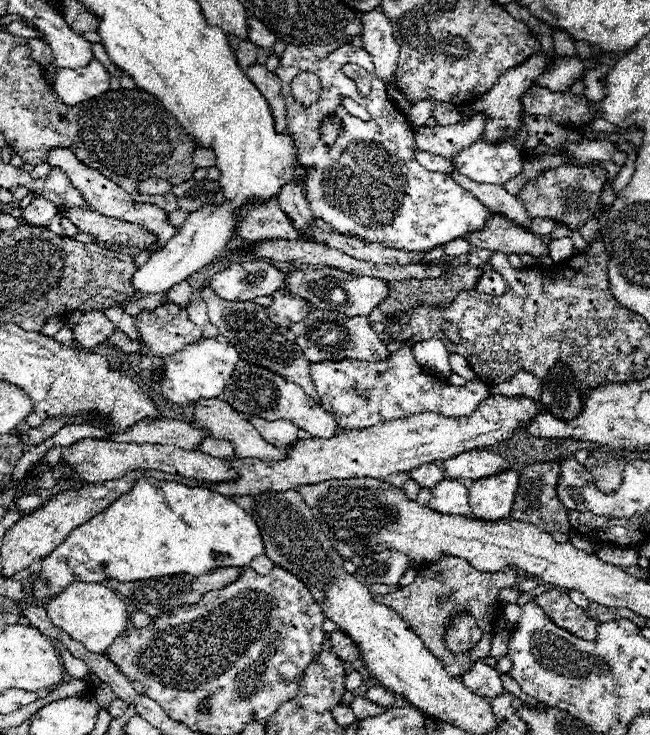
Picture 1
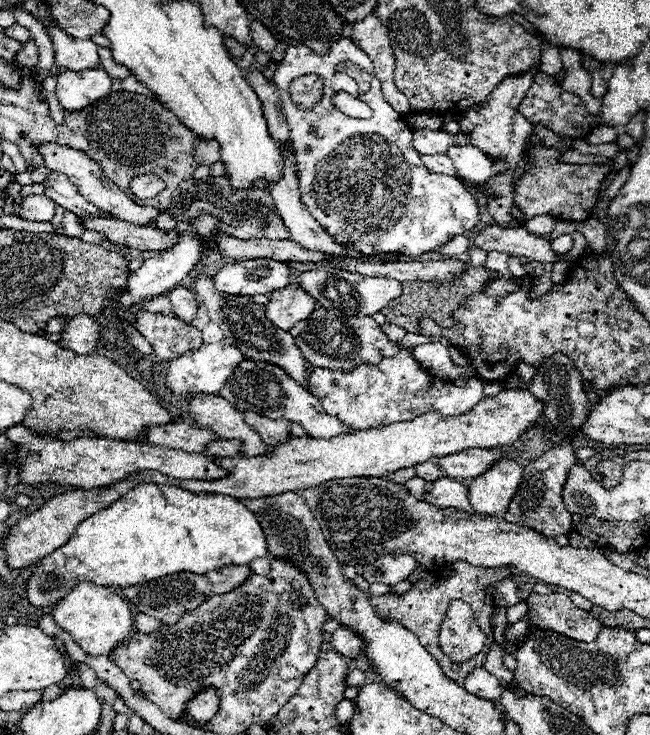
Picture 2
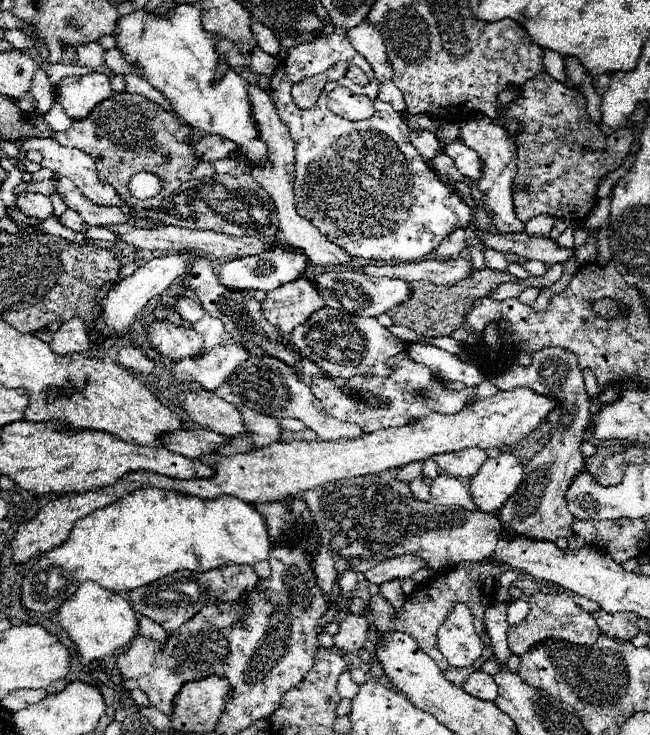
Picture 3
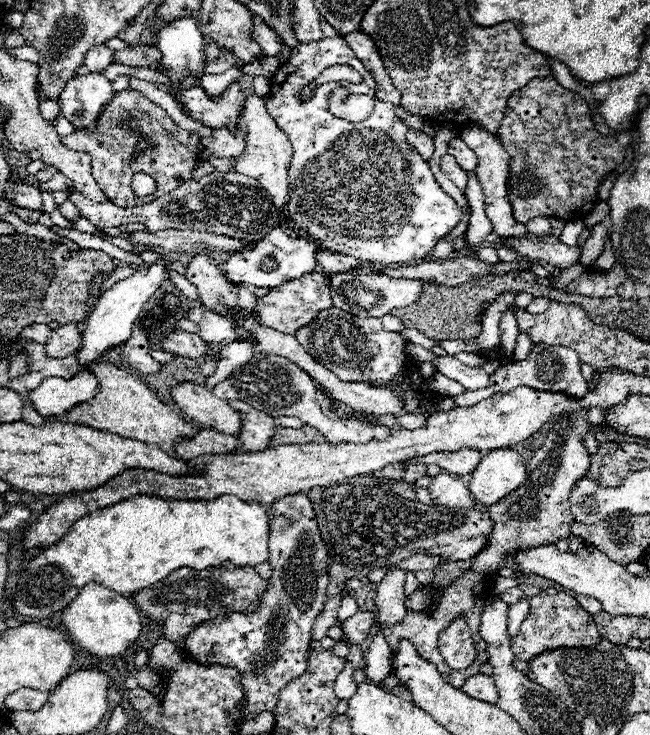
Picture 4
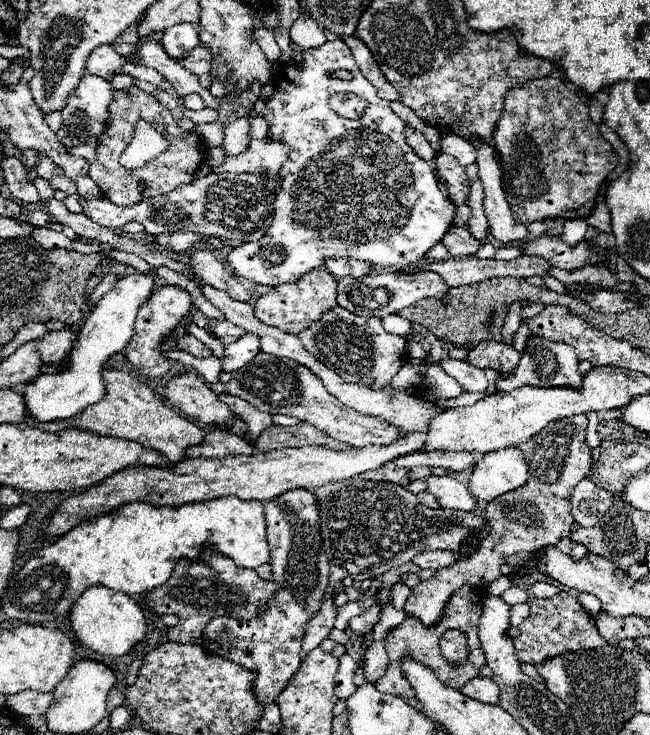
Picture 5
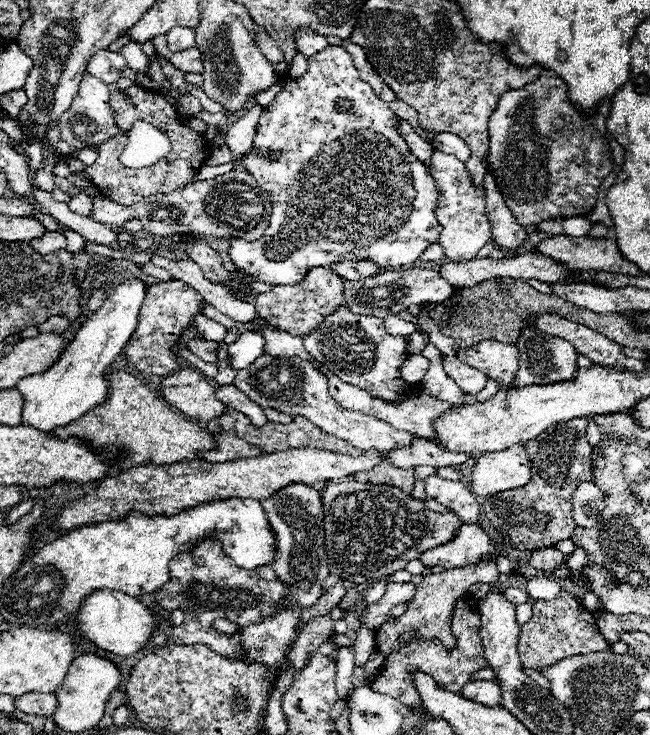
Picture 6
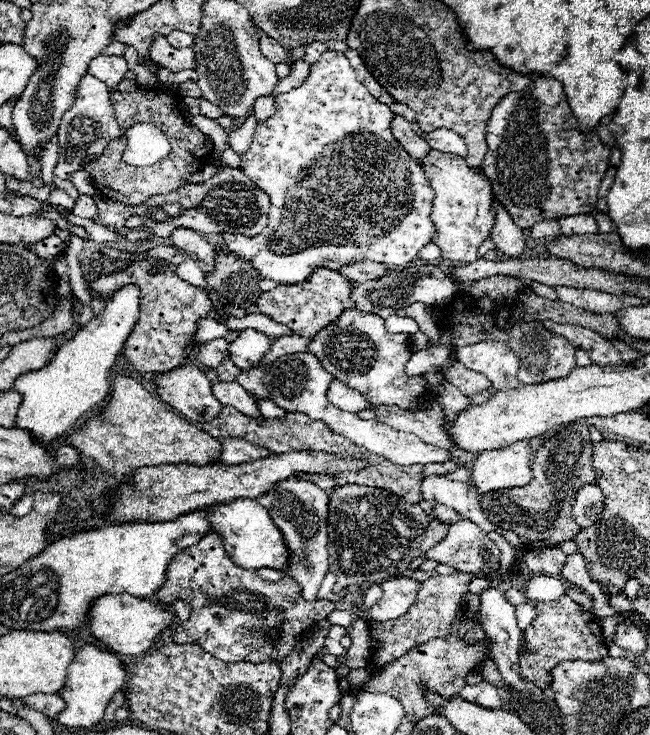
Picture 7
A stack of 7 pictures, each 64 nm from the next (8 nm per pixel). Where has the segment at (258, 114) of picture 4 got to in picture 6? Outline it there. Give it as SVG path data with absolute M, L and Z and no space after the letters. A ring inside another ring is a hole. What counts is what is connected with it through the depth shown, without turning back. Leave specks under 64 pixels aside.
M222 164L222 166L202 166L196 174L196 180L208 180L208 178L214 178L218 174L224 174L224 172L230 172L230 170L236 170L234 164Z

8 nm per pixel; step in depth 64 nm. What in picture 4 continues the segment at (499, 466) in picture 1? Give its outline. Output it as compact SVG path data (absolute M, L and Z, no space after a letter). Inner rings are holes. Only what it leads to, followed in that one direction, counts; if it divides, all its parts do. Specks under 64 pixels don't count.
M458 450L458 452L432 452L426 456L418 456L418 458L410 458L406 462L402 462L402 466L410 466L410 464L436 464L442 470L456 474L456 476L464 476L474 472L474 468L478 466L482 454L478 450Z

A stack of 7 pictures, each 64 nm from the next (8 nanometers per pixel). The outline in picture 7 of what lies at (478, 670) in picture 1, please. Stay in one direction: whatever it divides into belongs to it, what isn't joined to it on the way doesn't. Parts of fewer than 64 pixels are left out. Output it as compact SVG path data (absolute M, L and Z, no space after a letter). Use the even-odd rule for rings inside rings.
M488 682L464 686L460 692L460 698L466 702L472 702L472 704L478 704L482 708L500 708L502 706L502 698L498 694L498 688Z

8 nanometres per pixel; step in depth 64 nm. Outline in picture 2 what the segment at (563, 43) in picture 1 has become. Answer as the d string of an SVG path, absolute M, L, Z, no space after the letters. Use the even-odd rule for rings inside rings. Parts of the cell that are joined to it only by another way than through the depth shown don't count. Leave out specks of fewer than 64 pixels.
M560 48L560 60L562 60L564 68L566 68L566 78L562 80L562 88L566 88L568 92L578 92L578 96L582 96L582 100L586 100L588 112L592 116L598 116L600 100L590 94L592 76L582 68L580 54L574 52L574 50Z

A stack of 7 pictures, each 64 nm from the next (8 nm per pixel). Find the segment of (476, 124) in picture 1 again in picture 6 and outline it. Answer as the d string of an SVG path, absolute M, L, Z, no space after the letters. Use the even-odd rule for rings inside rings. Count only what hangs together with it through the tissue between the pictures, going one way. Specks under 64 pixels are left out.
M400 120L400 128L398 128L398 132L400 132L400 136L404 138L406 146L410 148L410 152L412 152L418 160L422 160L422 162L428 162L428 160L430 160L434 148L432 148L426 140L422 140L406 120Z

